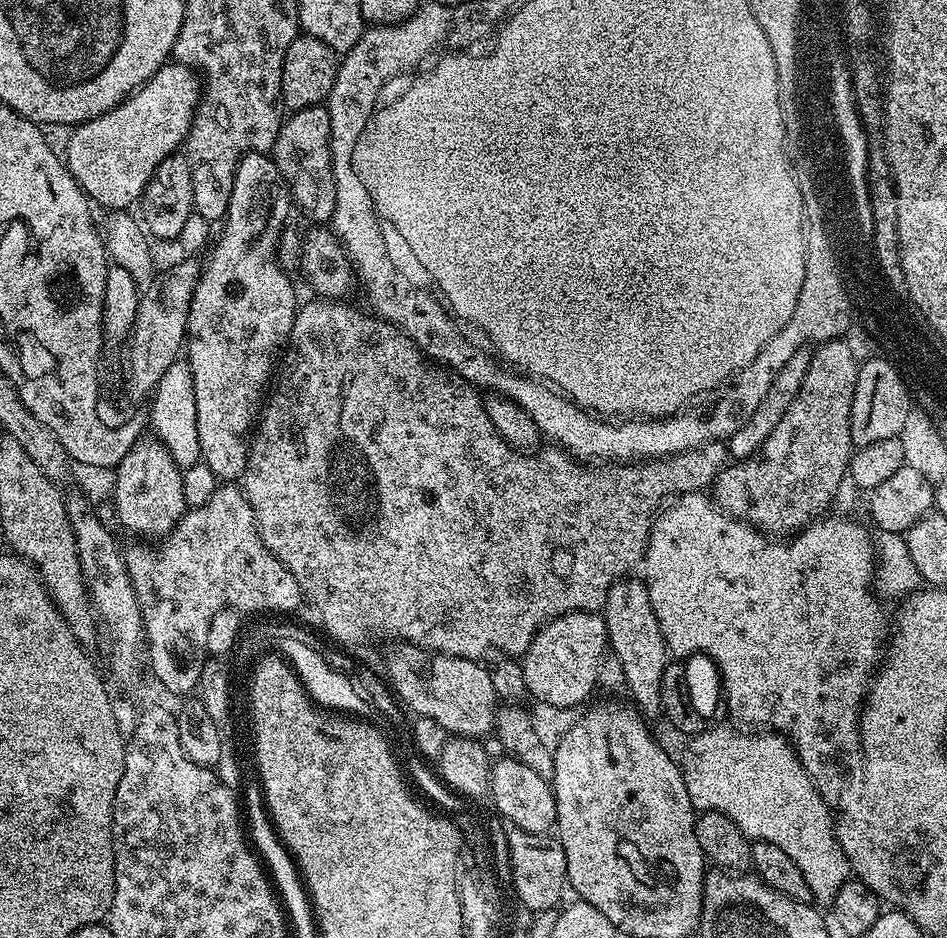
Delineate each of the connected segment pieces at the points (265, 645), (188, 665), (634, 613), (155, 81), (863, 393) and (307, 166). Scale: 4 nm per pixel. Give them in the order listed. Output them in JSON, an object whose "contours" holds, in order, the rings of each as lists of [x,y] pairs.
{"contours":[[[[264,618],[262,622],[250,623],[242,630],[236,648],[244,659],[253,661],[269,652],[277,652],[285,658],[297,676],[303,682],[308,696],[311,697],[320,707],[335,712],[343,712],[347,715],[376,722],[381,719],[381,713],[375,708],[371,699],[350,680],[347,673],[336,670],[330,666],[325,655],[309,644],[310,638],[306,634],[296,633],[295,626],[290,622],[280,622],[278,618]]],[[[228,482],[217,487],[214,498],[197,508],[188,508],[176,528],[169,536],[163,537],[155,548],[152,542],[132,542],[124,552],[130,580],[140,599],[140,613],[144,619],[146,637],[146,660],[150,672],[172,696],[188,698],[197,691],[199,676],[206,659],[207,634],[211,618],[224,608],[235,608],[241,614],[282,614],[292,612],[302,604],[300,587],[282,566],[282,562],[262,542],[256,529],[254,510],[244,496],[243,487]]],[[[625,578],[617,584],[612,585],[608,591],[608,597],[602,609],[604,625],[608,631],[608,647],[618,656],[622,662],[623,673],[625,674],[626,692],[629,692],[631,703],[645,717],[660,716],[662,707],[660,704],[660,687],[662,686],[662,674],[670,662],[670,653],[666,642],[662,638],[662,630],[658,626],[658,618],[654,618],[654,606],[650,606],[650,594],[648,587],[644,585],[643,579]]],[[[169,62],[118,106],[71,129],[66,167],[93,205],[128,210],[139,201],[158,162],[177,151],[188,137],[201,91],[196,69]]],[[[887,358],[868,360],[856,369],[856,385],[854,386],[854,402],[850,418],[850,434],[856,448],[865,448],[874,442],[882,442],[882,438],[899,436],[906,424],[908,411],[913,408],[909,388],[901,376],[896,364]]],[[[315,104],[309,108],[298,108],[292,116],[283,121],[280,133],[270,149],[270,155],[276,161],[278,170],[288,187],[293,205],[296,204],[309,216],[312,222],[331,221],[336,209],[336,175],[332,169],[332,134],[330,132],[330,114],[324,104]]]]}

